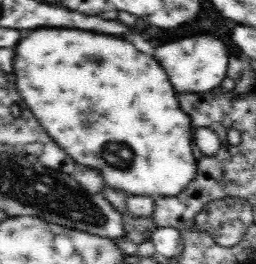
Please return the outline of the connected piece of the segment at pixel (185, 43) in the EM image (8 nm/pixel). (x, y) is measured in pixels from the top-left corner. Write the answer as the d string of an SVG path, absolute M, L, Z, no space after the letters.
M197 36L197 38L181 38L171 44L155 48L153 56L157 62L161 62L163 70L169 76L169 82L175 88L175 94L207 94L213 88L219 88L219 84L227 78L227 68L231 54L227 46L213 36Z

